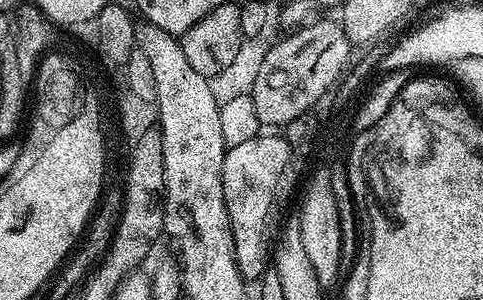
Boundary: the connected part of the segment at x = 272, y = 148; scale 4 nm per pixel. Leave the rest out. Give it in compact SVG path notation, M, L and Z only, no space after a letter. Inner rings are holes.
M258 135L247 139L247 143L228 146L223 159L223 199L231 223L237 269L249 283L260 282L266 276L265 268L268 265L270 268L275 238L283 225L285 203L299 183L292 176L290 162L294 156L284 136L265 136Z

